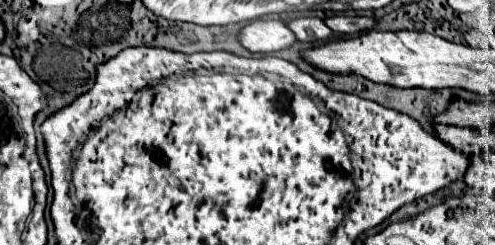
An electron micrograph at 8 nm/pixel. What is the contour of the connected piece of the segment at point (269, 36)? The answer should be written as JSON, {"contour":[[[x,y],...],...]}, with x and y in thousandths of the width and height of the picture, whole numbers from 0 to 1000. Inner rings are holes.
{"contour":[[[513,82],[485,122],[481,171],[501,212],[545,220],[590,188],[598,155],[570,82]]]}

